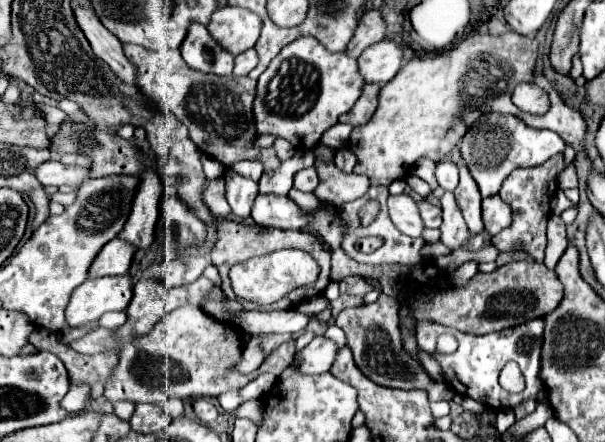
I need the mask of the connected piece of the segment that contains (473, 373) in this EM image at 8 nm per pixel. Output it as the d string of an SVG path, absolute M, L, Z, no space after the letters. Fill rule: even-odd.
M537 318L533 322L523 322L521 326L517 328L509 328L509 330L501 330L501 332L493 332L493 334L487 334L487 336L471 336L471 334L463 334L459 330L453 330L453 328L447 328L447 326L441 326L433 320L421 320L417 324L417 344L421 350L433 354L443 372L445 372L445 382L455 388L457 394L461 396L469 396L485 406L491 406L495 410L501 410L503 408L515 408L521 400L525 398L531 398L531 396L537 396L537 392L543 388L543 382L541 382L541 346L543 346L543 334L545 334L545 320L543 318ZM441 332L451 332L457 342L459 342L459 348L453 352L453 354L439 354L435 350L435 344L437 344L437 338L441 336ZM509 360L515 360L521 368L521 374L525 376L525 390L521 394L511 394L507 390L501 388L499 384L499 372L501 368L509 362Z

